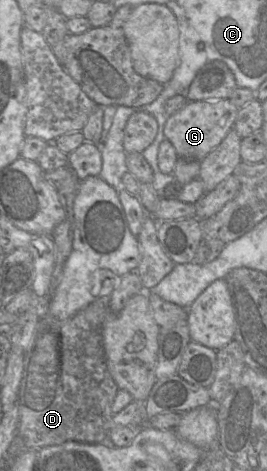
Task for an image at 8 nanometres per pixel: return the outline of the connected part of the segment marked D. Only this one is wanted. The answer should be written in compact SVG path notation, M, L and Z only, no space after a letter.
M99 298L68 319L58 319L46 311L39 320L36 337L24 353L17 400L17 435L26 449L59 445L67 441L88 444L107 442L112 428L112 404L119 389L108 370L103 344L103 324L110 315L108 299Z

